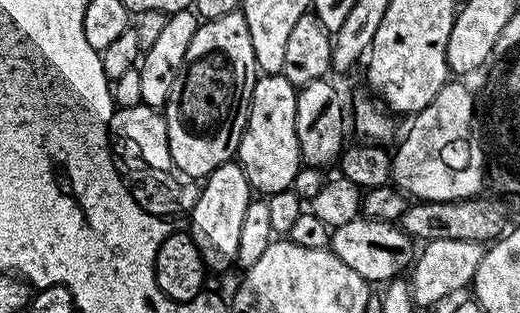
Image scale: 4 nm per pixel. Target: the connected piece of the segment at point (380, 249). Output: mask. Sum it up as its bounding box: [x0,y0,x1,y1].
[329,217,416,285]

